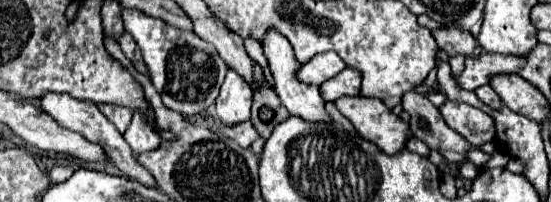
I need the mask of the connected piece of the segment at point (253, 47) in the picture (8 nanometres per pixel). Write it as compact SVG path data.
M248 37L244 39L244 45L248 55L262 67L267 82L272 88L274 88L274 80L269 70L268 62L265 55L263 54L260 43L253 38Z

